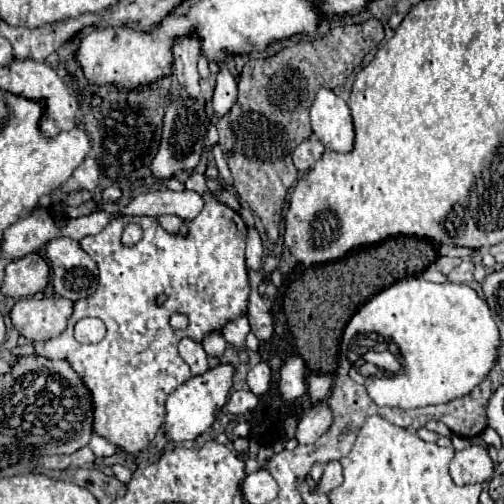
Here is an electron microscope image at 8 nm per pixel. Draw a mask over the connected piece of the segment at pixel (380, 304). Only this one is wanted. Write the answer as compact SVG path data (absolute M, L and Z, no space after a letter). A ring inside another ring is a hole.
M430 266L423 271L421 277L406 277L382 289L380 293L376 293L348 321L344 335L342 335L344 339L352 339L356 333L378 333L380 337L388 337L392 343L396 343L402 353L402 371L396 375L364 377L354 367L350 367L348 371L348 375L356 383L366 387L370 399L378 407L414 409L414 407L426 407L426 405L438 405L438 403L452 401L456 397L470 393L476 385L484 381L484 377L492 369L496 361L500 337L498 337L498 327L490 315L486 301L478 297L478 293L470 285L454 285L454 283L445 283L446 281L445 275Z

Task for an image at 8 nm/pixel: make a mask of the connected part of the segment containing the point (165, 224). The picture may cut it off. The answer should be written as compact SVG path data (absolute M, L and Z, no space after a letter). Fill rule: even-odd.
M162 215L158 221L160 221L160 227L162 227L164 231L168 231L168 233L182 233L182 231L186 231L184 219L180 219L180 217Z

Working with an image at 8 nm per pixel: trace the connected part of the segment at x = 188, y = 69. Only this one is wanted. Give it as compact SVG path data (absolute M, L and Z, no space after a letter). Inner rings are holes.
M194 37L176 39L172 45L174 53L174 75L180 81L180 87L186 91L186 97L200 97L200 75L196 63L200 57L200 41Z

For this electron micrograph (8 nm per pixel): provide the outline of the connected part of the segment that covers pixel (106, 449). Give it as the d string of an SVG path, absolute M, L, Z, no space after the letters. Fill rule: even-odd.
M92 435L88 447L94 451L96 457L110 457L110 455L114 455L114 453L118 451L118 447L114 447L112 443L108 443L108 441L102 439L100 435Z

